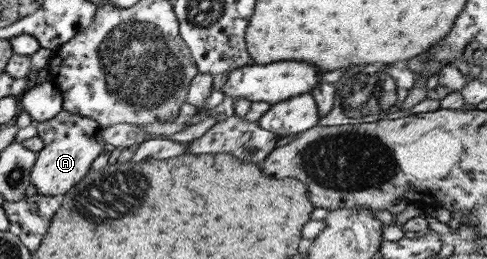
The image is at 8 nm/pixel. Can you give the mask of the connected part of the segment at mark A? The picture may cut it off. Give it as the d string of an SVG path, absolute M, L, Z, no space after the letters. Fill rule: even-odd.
M61 110L51 120L39 123L36 128L45 147L37 153L30 181L39 195L47 197L67 195L67 192L92 170L94 160L104 152L106 143L102 138L103 128L93 119L66 110Z

